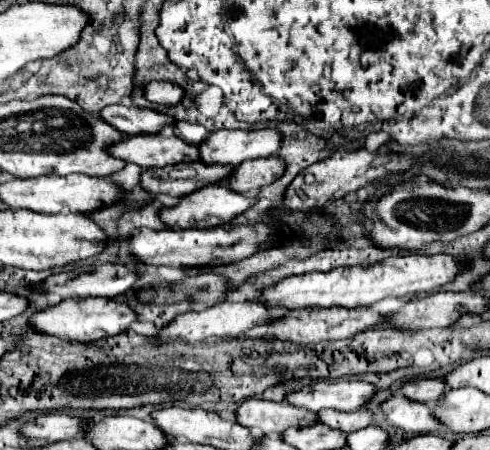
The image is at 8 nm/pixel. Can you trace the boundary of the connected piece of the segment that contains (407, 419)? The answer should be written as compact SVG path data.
M401 393L391 395L387 401L379 403L387 421L405 433L435 433L443 427L431 417L431 409L425 403L411 401Z

